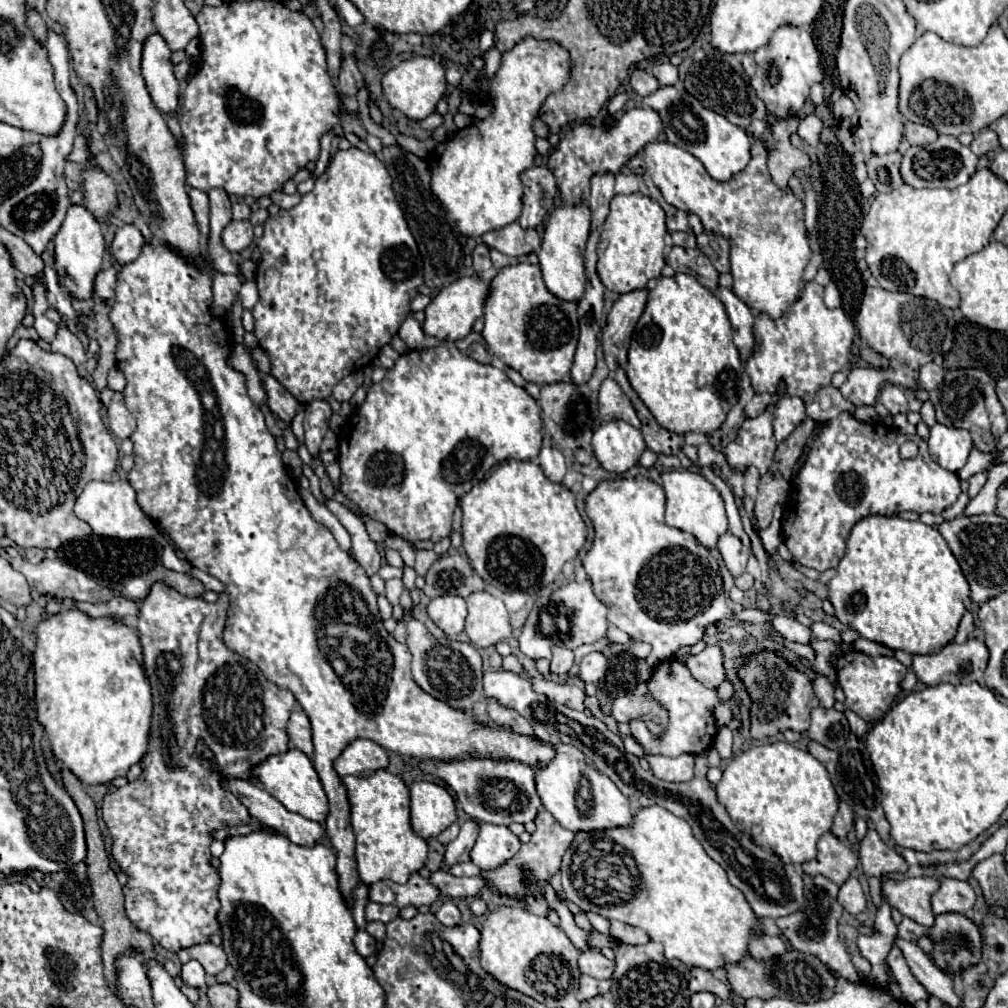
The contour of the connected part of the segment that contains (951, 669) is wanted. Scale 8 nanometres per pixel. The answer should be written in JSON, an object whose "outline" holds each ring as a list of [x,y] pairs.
{"outline":[[[970,637],[962,645],[950,643],[940,653],[934,653],[934,655],[912,655],[912,671],[916,673],[918,681],[922,681],[924,685],[940,685],[940,683],[960,685],[960,683],[972,683],[972,681],[984,685],[986,663],[988,663],[988,649],[984,641],[974,637]]]}

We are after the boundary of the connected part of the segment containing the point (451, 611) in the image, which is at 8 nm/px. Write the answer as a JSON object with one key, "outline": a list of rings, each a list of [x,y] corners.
{"outline":[[[442,595],[428,603],[428,617],[448,635],[454,637],[464,629],[466,603],[458,595]]]}

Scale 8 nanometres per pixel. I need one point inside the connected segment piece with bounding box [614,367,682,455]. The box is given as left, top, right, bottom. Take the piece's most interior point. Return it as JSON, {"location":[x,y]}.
{"location":[660,440]}

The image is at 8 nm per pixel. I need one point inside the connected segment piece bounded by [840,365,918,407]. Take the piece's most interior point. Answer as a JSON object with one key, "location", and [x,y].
{"location":[862,387]}

